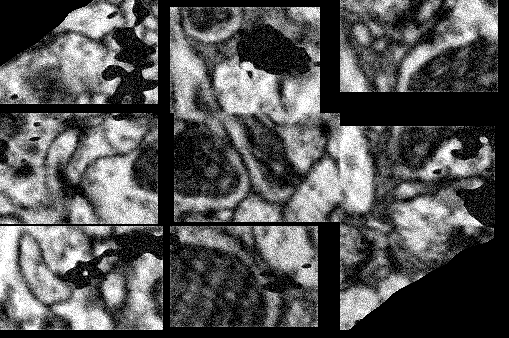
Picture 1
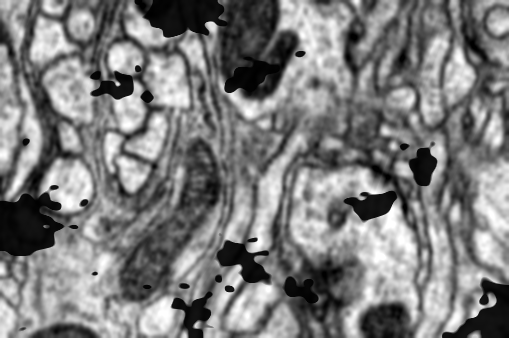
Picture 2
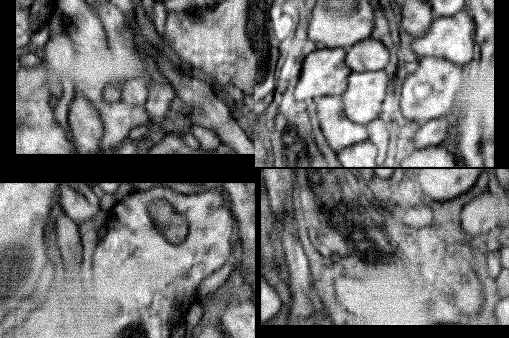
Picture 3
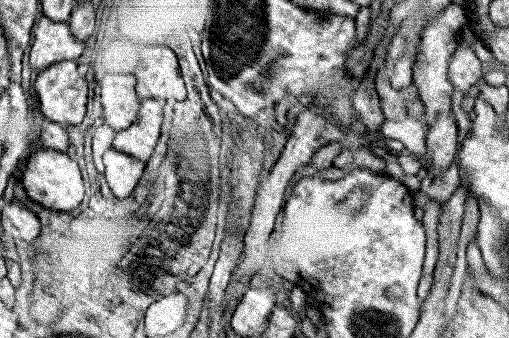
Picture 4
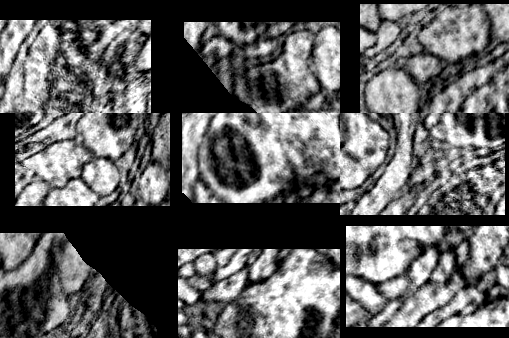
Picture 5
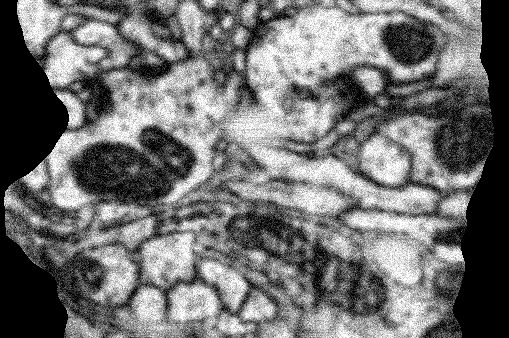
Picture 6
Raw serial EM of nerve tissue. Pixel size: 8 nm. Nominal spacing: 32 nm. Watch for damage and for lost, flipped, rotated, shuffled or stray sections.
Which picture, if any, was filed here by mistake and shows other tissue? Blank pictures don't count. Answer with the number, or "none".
1

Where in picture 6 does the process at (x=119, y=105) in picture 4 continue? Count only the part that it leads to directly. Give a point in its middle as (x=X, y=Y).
(x=186, y=302)

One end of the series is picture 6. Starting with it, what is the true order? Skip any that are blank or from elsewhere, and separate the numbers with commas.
6, 2, 5, 4, 3

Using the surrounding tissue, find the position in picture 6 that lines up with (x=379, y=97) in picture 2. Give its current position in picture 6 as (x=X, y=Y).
(x=189, y=37)

